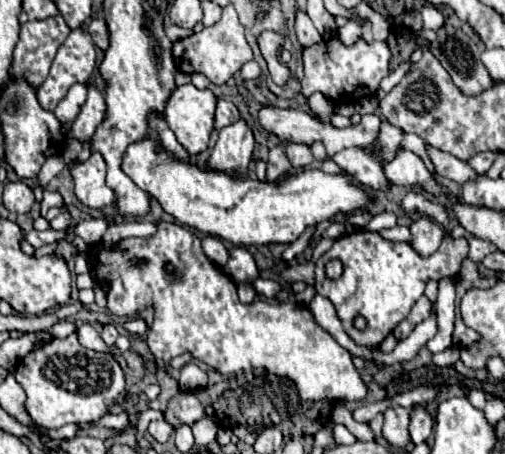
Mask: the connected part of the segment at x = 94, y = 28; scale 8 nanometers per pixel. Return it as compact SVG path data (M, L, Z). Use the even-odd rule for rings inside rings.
M103 18L91 20L91 24L87 26L87 32L91 34L97 48L101 48L101 50L109 48L109 30L105 30L105 20Z

